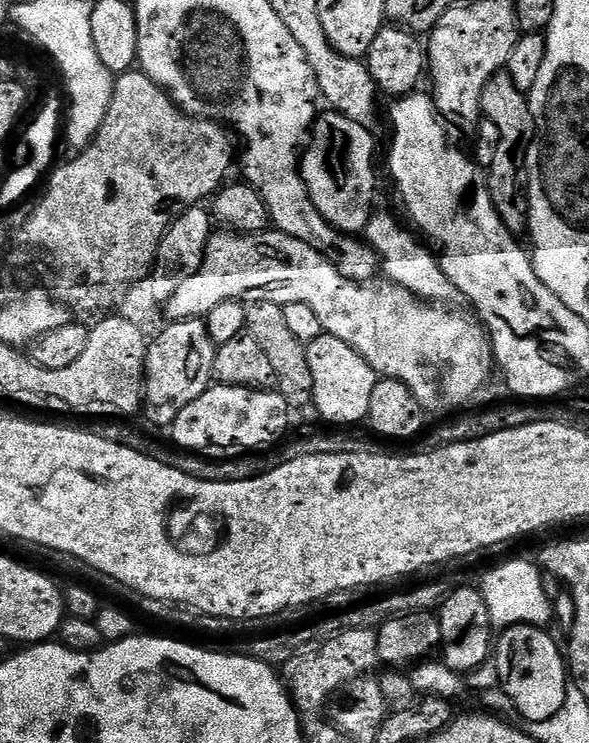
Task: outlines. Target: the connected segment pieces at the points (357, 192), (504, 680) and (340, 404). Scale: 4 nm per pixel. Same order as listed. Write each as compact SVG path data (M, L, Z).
M325 111L314 125L314 131L302 153L300 161L300 175L304 177L304 184L308 188L310 198L322 214L324 221L334 226L339 232L360 234L365 231L368 220L374 213L372 199L376 196L376 168L372 165L372 155L376 152L376 144L372 141L372 132L363 128L358 122L350 122L350 118L339 112Z
M518 624L499 633L494 644L494 661L500 675L502 691L512 699L516 712L529 725L546 722L546 718L554 718L558 710L562 710L562 702L566 702L566 686L570 683L570 673L566 667L566 656L546 634L543 627L533 627L531 624Z
M327 334L314 338L314 342L306 345L310 375L314 378L314 398L312 404L316 412L324 420L332 424L356 424L367 421L370 410L370 394L374 394L374 386L378 374L370 366L367 356L358 354L354 346L346 346L342 338L334 338Z

